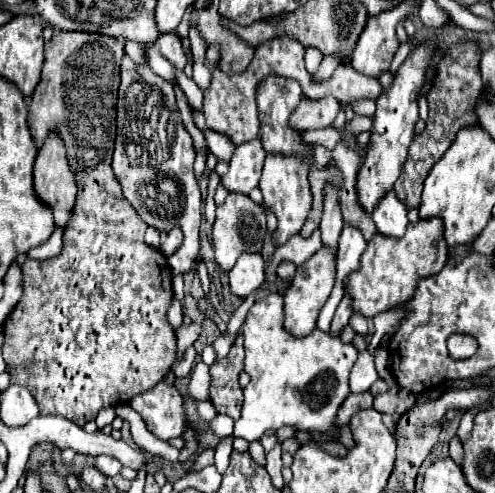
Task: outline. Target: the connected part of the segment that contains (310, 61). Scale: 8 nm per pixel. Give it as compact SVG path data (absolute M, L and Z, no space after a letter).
M311 48L311 50L305 52L305 68L309 70L309 74L315 74L315 72L317 72L321 60L323 60L323 58L321 58L321 54L317 54L315 48Z

